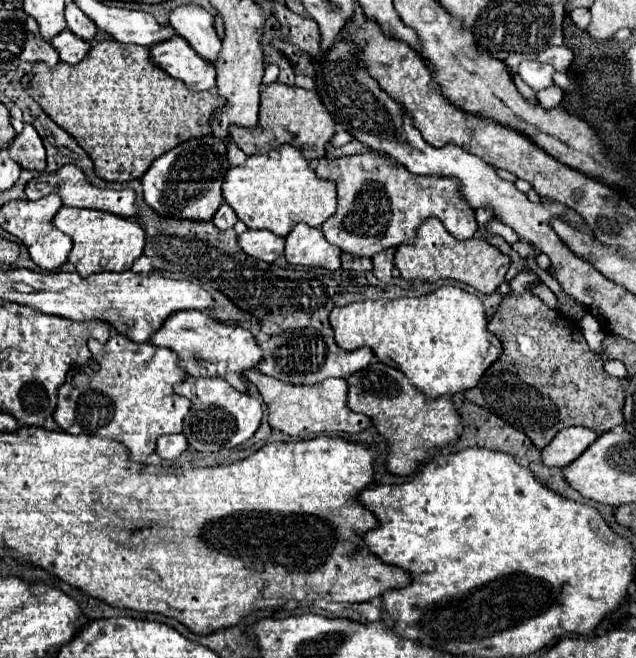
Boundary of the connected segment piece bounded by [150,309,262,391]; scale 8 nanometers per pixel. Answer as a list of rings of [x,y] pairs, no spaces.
[[[176,311],[164,321],[164,325],[150,337],[152,345],[168,347],[178,355],[178,365],[190,377],[222,377],[234,389],[246,391],[248,381],[242,371],[256,367],[262,353],[252,333],[240,325],[228,325],[214,321],[204,311]]]

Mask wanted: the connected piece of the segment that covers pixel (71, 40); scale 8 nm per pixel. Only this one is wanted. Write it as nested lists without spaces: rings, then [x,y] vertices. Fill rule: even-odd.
[[[68,29],[58,33],[50,43],[52,43],[52,47],[56,47],[60,61],[64,61],[68,65],[76,65],[90,51],[90,43],[80,41],[80,37],[76,37]]]

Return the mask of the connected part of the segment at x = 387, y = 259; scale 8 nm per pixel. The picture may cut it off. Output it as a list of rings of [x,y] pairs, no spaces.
[[[386,249],[384,253],[378,253],[376,257],[372,257],[372,261],[374,261],[374,275],[384,285],[388,285],[390,279],[394,277],[394,253],[396,253],[396,249]]]

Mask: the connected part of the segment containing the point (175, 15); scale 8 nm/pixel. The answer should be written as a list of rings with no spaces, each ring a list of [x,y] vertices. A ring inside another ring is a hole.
[[[182,5],[180,9],[172,11],[170,25],[188,41],[188,45],[192,45],[192,49],[196,49],[200,57],[212,65],[216,63],[222,43],[214,33],[214,17],[208,11],[198,5]]]

